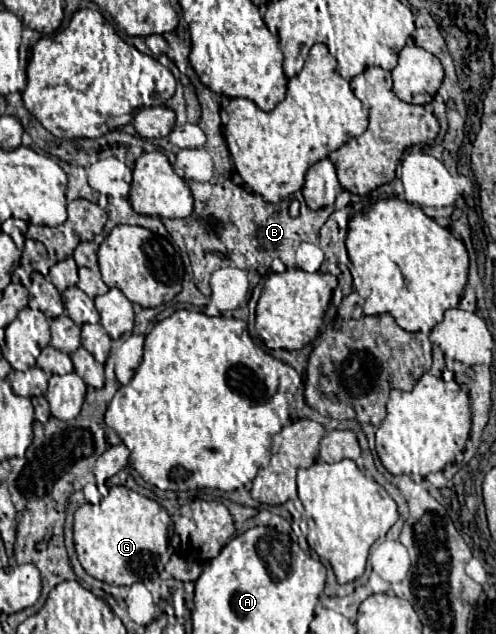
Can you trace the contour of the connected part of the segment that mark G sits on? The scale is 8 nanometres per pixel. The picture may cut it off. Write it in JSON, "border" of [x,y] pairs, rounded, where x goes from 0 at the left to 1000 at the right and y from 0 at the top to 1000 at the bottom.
{"border":[[[228,767],[204,795],[155,801],[147,830],[155,880],[179,909],[232,924],[264,924],[321,909],[349,874],[341,864],[341,826],[345,814],[325,795],[252,767]]]}

